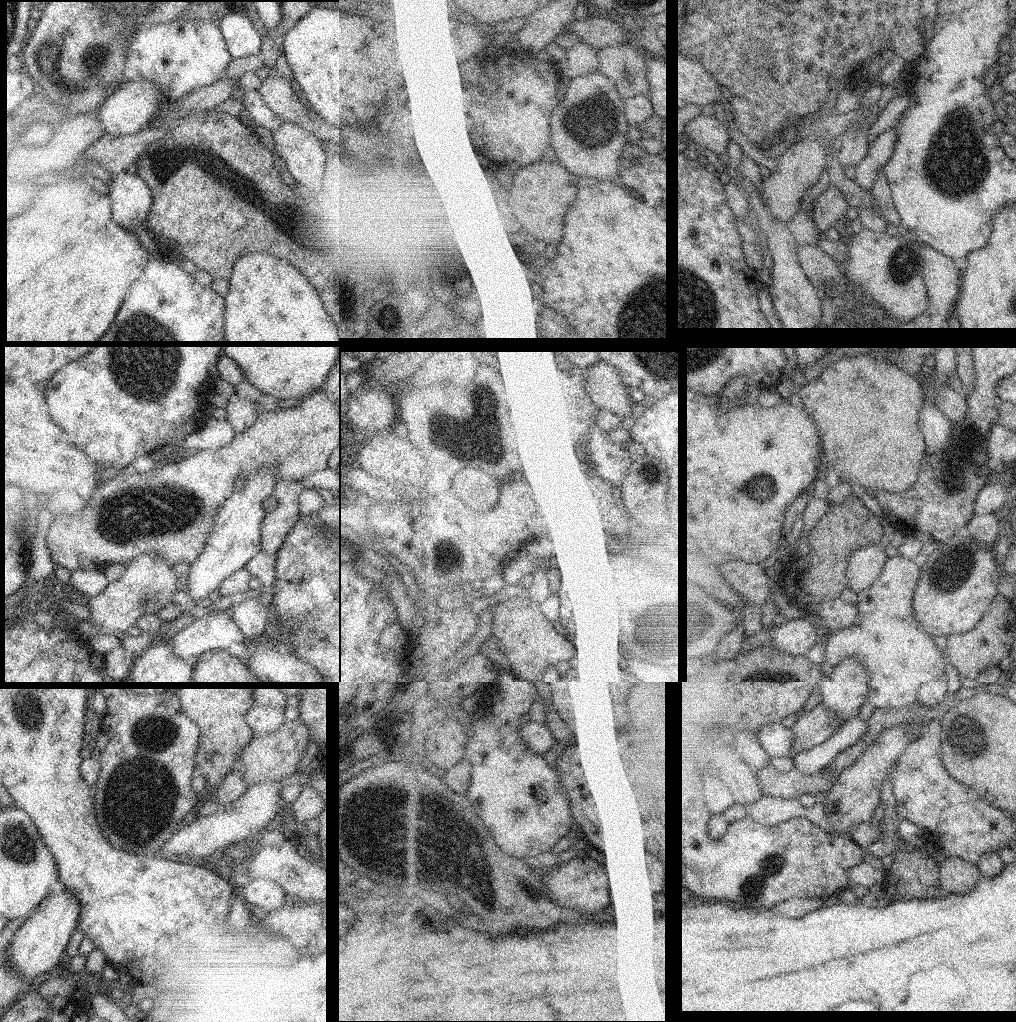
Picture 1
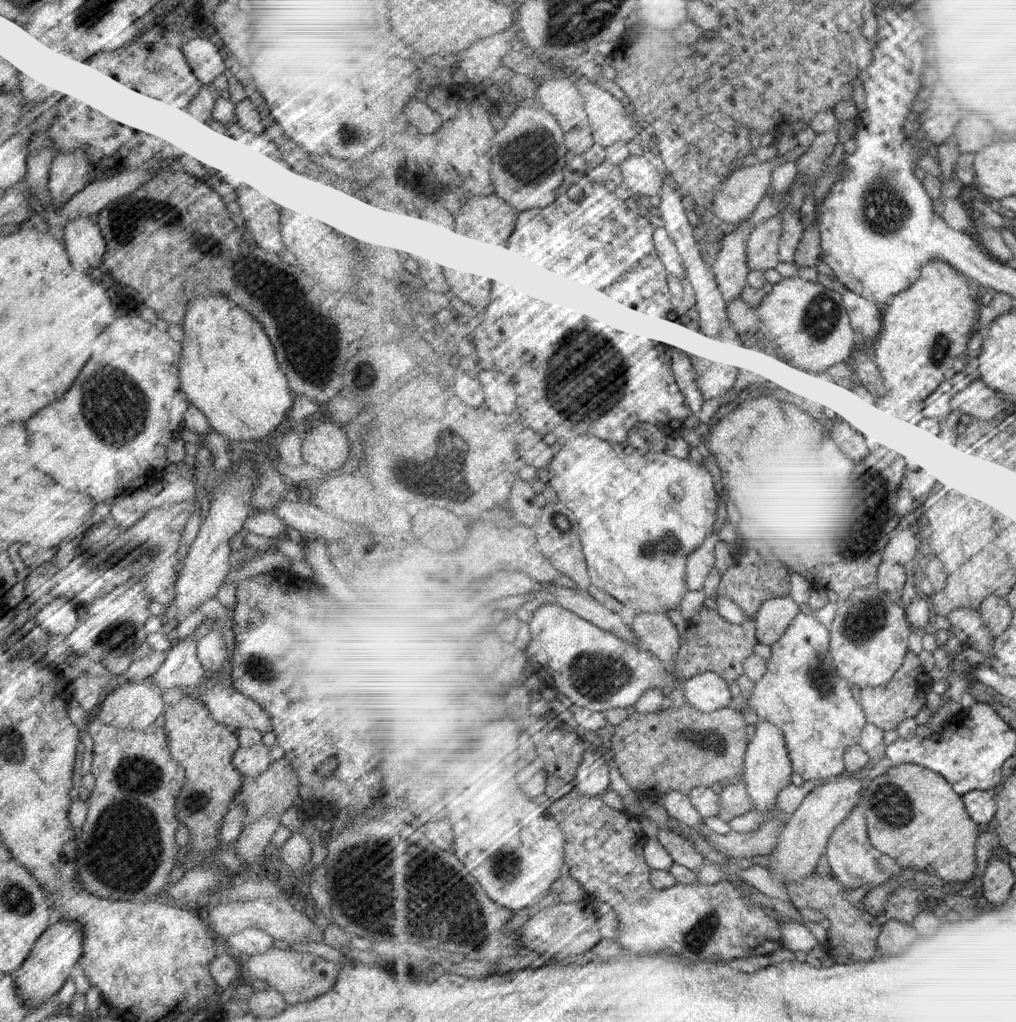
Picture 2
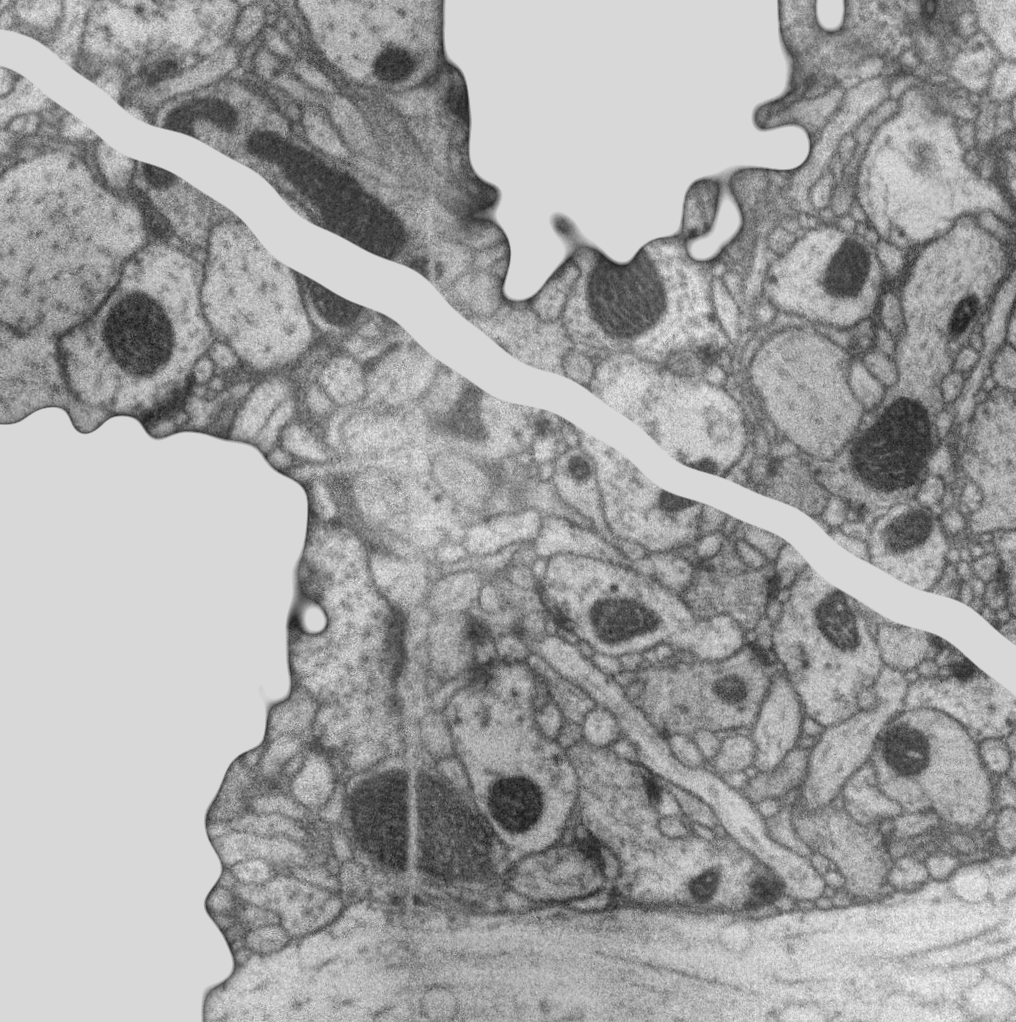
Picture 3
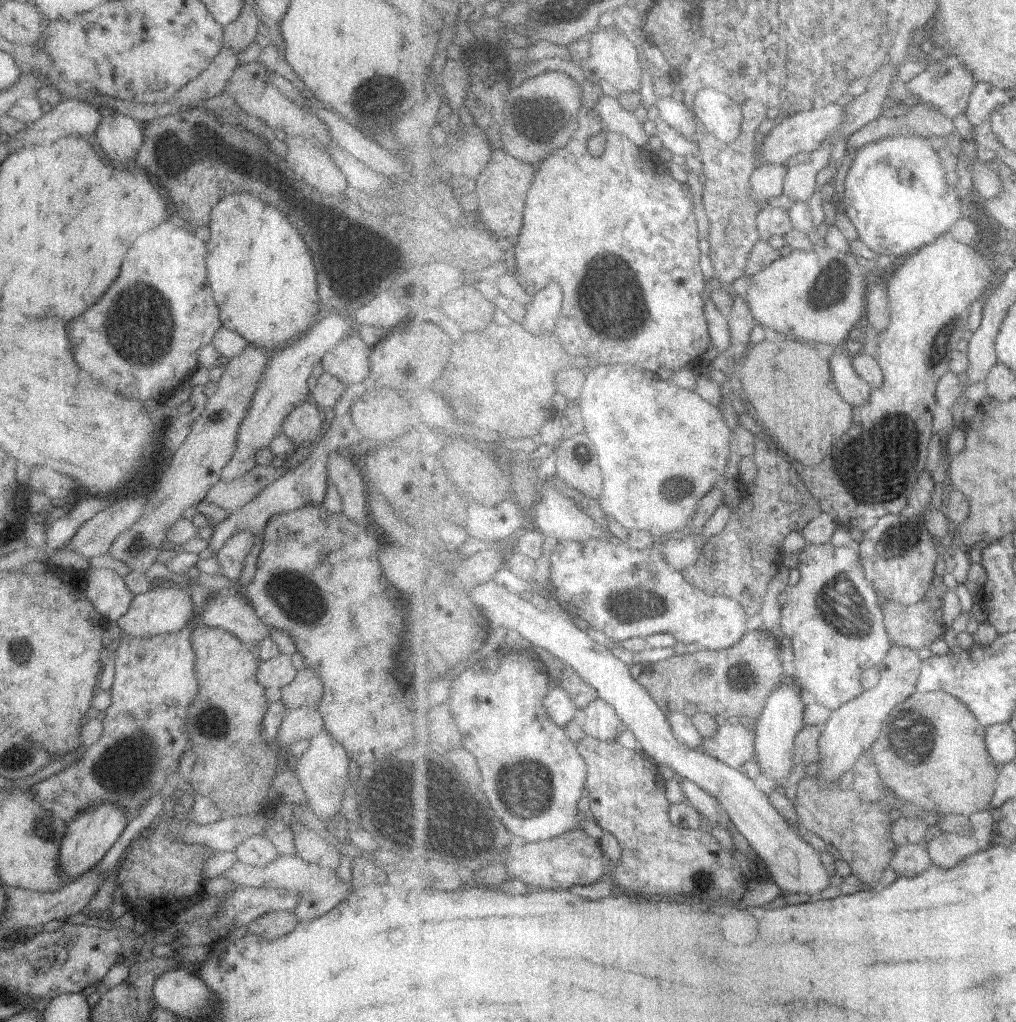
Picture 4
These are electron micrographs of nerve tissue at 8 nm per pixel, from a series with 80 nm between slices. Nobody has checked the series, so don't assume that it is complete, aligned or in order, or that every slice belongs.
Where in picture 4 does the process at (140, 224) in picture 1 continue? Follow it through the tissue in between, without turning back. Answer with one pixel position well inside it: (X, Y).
(120, 136)

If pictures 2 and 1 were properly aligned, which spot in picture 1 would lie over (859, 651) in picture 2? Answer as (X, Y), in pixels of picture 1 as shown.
(947, 594)

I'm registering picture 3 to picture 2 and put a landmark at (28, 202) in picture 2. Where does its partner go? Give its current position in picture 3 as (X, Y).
(62, 128)

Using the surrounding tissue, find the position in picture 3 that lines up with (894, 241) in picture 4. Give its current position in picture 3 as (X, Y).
(903, 227)

